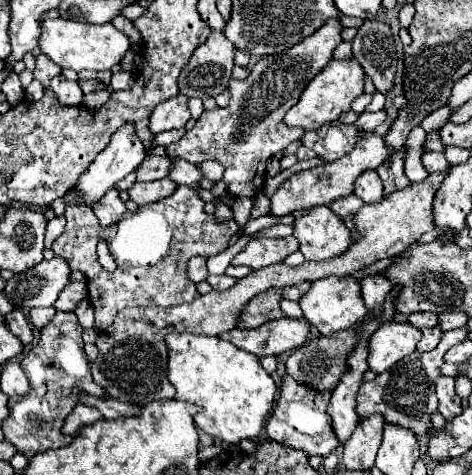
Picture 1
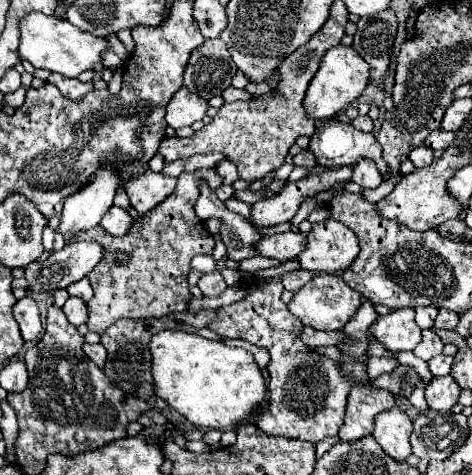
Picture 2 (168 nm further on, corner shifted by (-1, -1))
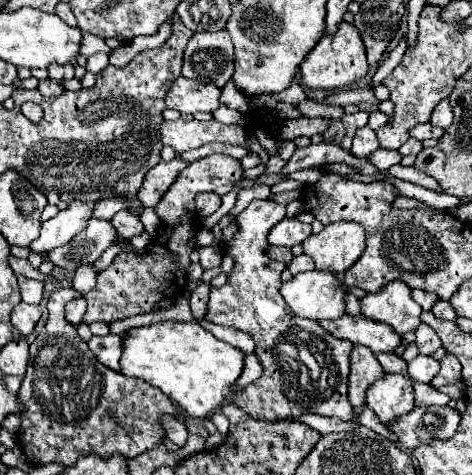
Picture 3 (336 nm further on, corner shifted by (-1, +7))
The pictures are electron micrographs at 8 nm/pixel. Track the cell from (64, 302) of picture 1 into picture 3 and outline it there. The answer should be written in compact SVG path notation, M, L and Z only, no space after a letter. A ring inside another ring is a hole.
M84 298L70 300L70 304L66 306L66 320L68 320L72 326L78 326L78 324L82 322L84 312L86 312L86 300L84 300Z

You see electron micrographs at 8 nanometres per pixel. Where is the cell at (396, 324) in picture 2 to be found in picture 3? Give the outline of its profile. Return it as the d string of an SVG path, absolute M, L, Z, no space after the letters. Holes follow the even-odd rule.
M388 282L380 292L366 292L360 300L360 310L364 316L390 324L396 332L406 334L420 326L422 308L410 296L410 288L400 282Z

